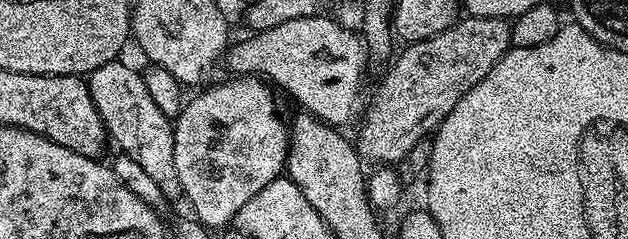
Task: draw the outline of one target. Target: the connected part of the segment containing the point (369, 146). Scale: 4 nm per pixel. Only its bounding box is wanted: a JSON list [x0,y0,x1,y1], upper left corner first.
[355,17,511,165]

